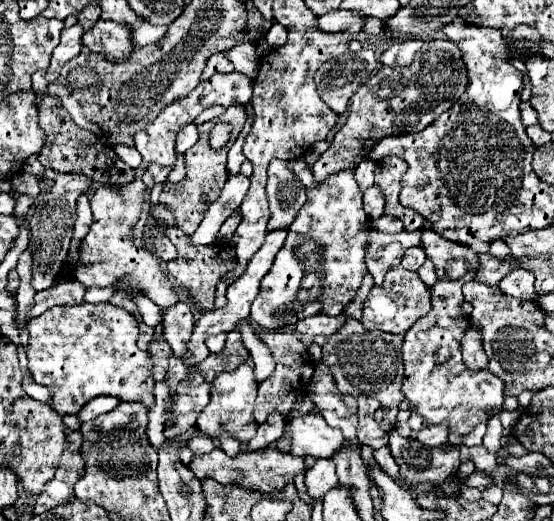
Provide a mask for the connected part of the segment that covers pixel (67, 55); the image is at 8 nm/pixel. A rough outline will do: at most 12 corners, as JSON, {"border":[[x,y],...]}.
{"border":[[82,27],[62,29],[46,79],[54,83],[60,69],[82,49]]}

